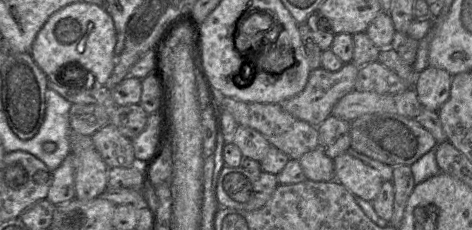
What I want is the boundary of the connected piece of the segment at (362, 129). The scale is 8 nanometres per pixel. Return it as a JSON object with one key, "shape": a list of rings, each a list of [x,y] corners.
{"shape":[[[392,113],[365,114],[350,122],[350,134],[351,148],[392,167],[411,166],[437,146],[433,135],[415,119]]]}

